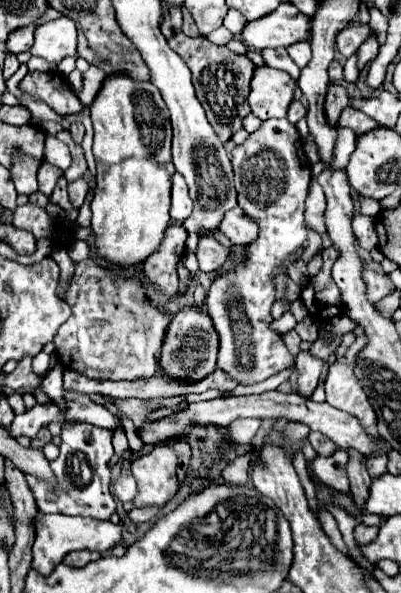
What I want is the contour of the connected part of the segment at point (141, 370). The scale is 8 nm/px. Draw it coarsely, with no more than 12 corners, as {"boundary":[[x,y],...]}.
{"boundary":[[92,259],[56,355],[92,379],[156,373],[170,315]]}

